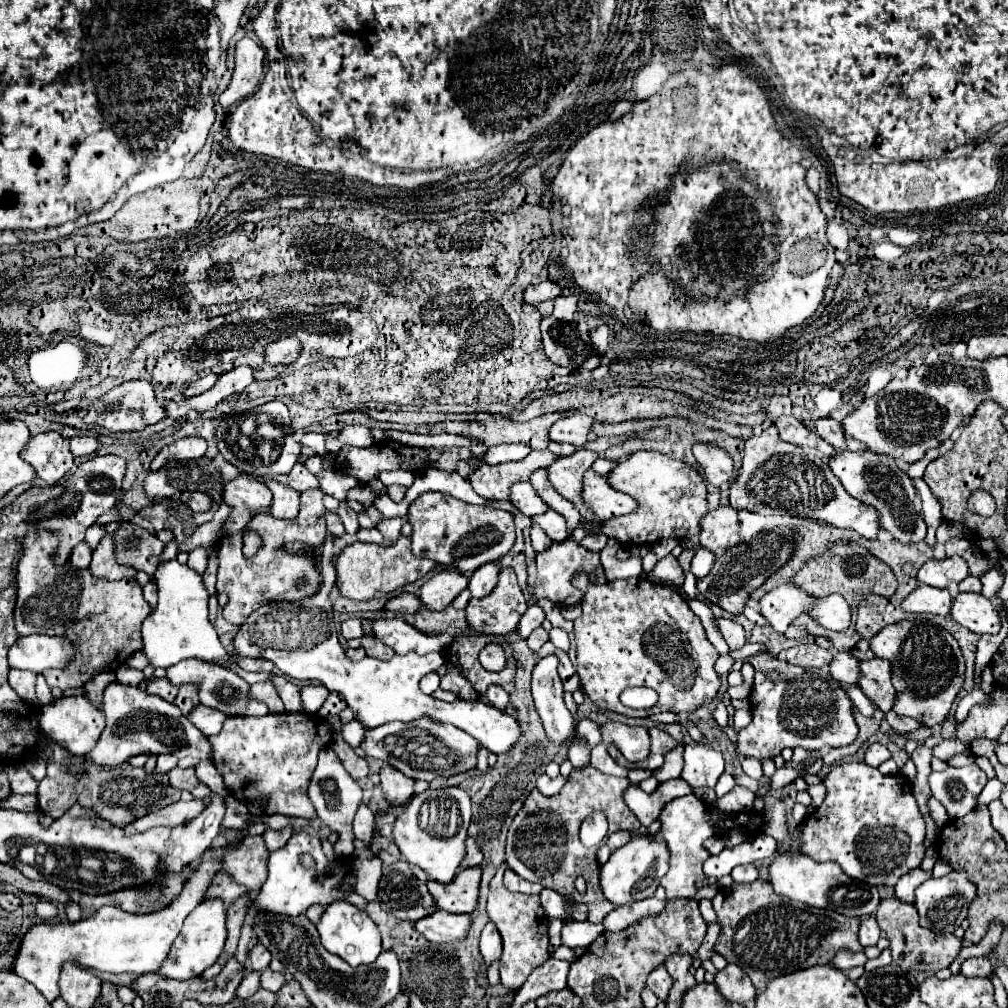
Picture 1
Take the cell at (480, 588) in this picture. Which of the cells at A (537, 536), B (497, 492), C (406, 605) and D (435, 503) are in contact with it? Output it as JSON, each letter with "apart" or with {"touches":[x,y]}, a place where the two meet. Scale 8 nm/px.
{"A":"apart","B":"apart","C":"apart","D":{"touches":[483,565]}}

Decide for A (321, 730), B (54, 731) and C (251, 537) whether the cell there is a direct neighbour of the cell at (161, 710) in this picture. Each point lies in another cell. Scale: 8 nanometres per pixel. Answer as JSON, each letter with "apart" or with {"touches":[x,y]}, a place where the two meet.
{"A":{"touches":[211,747]},"B":{"touches":[101,733]},"C":"apart"}

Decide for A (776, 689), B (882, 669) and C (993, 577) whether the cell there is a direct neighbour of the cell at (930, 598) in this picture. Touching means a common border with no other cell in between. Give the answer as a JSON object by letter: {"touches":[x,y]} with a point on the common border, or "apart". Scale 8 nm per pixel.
{"A":"apart","B":"apart","C":"apart"}

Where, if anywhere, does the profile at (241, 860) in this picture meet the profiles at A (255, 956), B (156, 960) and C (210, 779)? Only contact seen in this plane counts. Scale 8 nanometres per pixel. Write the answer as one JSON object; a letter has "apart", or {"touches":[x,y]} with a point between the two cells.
{"A":"apart","B":{"touches":[228,852]},"C":"apart"}

